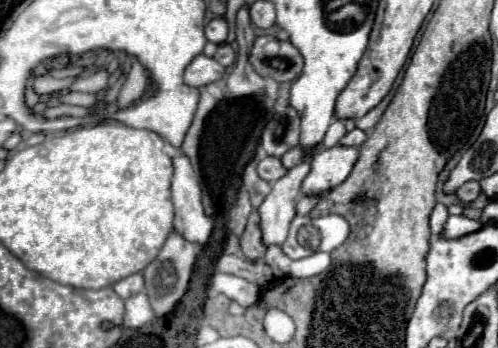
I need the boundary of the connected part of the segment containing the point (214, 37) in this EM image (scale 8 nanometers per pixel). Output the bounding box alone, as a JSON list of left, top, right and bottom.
[206,18,228,44]

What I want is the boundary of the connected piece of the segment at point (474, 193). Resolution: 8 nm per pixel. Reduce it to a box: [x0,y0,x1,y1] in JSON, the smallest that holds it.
[456,182,482,204]

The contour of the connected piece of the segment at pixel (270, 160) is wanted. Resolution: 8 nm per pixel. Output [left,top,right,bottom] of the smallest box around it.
[258,156,286,182]

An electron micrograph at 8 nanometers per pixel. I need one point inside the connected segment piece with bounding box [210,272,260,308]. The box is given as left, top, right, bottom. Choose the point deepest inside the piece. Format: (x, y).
(237, 289)

